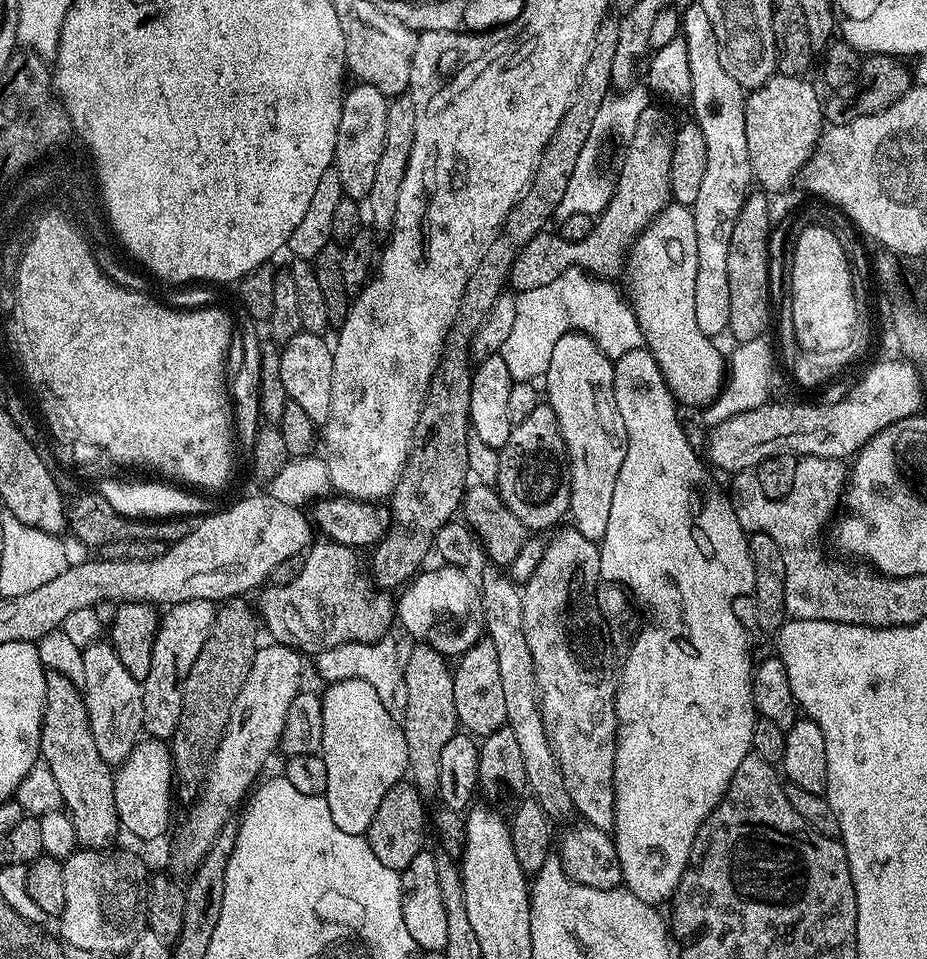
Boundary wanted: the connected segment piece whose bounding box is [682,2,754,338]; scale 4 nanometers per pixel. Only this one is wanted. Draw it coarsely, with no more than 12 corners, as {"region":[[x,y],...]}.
{"region":[[698,2],[682,12],[690,107],[706,138],[691,204],[694,318],[730,322],[726,254],[754,188],[745,89]]}

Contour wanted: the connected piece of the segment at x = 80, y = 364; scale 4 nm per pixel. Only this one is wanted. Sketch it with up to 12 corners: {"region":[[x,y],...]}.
{"region":[[48,216],[24,329],[120,464],[232,472],[234,330],[115,284]]}

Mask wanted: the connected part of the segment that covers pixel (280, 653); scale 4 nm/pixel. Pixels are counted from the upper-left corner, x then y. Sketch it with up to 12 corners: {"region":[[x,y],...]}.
{"region":[[257,647],[172,864],[191,873],[279,749],[305,657]]}

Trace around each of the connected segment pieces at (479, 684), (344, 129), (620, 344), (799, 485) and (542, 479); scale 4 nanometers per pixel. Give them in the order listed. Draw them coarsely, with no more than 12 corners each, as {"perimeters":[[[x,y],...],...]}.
{"perimeters":[[[494,642],[455,661],[454,710],[476,738],[507,725]],[[345,91],[334,166],[345,197],[367,201],[386,144],[389,97]],[[583,268],[517,295],[498,353],[539,381],[558,338],[614,362],[643,348],[632,305]],[[799,457],[784,500],[755,471],[735,473],[730,499],[749,534],[770,534],[806,562],[837,515],[846,468]],[[547,402],[512,425],[495,489],[540,534],[569,515],[572,471]]]}

